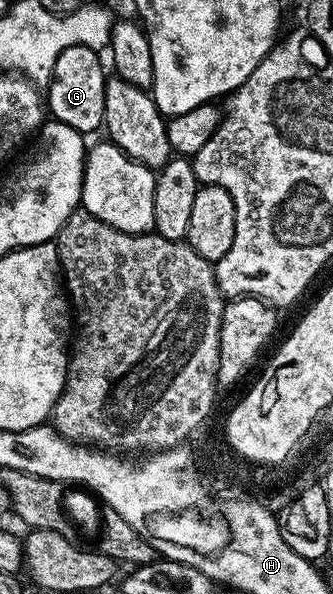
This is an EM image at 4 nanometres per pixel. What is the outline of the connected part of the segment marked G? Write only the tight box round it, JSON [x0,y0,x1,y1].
[48,45,107,135]

